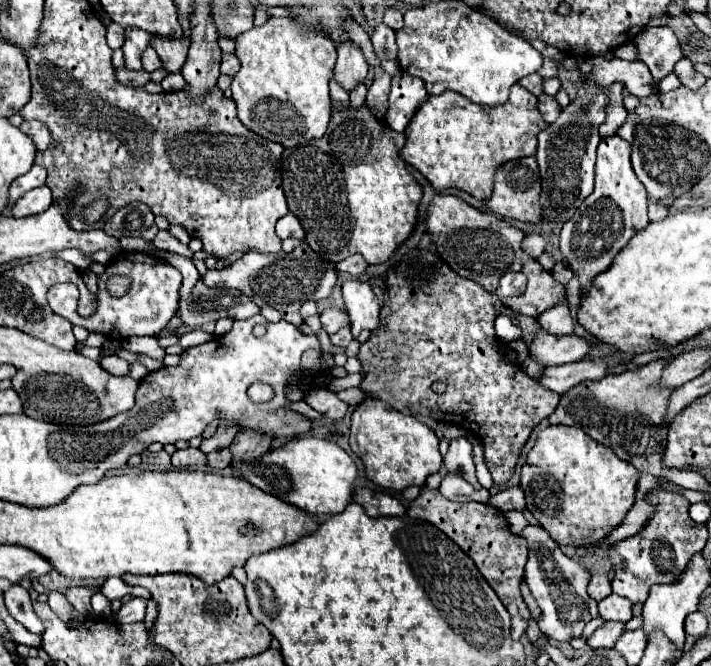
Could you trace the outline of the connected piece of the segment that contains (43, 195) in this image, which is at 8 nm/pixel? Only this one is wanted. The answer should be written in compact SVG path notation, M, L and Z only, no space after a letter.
M38 187L38 189L28 191L28 195L24 195L16 203L16 207L12 207L12 215L14 217L30 217L36 213L42 213L50 205L52 205L52 193L48 191L48 187Z

